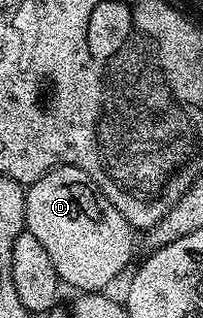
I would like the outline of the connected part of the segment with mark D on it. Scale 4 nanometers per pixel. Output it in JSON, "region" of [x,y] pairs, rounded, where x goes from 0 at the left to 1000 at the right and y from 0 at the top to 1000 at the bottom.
{"region":[[[296,519],[128,591],[123,714],[153,739],[172,739],[172,752],[192,752],[192,764],[212,764],[251,827],[271,827],[281,868],[335,906],[345,896],[379,909],[360,915],[468,921],[532,912],[532,896],[631,840],[655,808],[655,711],[606,689],[606,676],[586,676],[586,664],[567,664],[429,538],[389,538],[389,525]]]}

